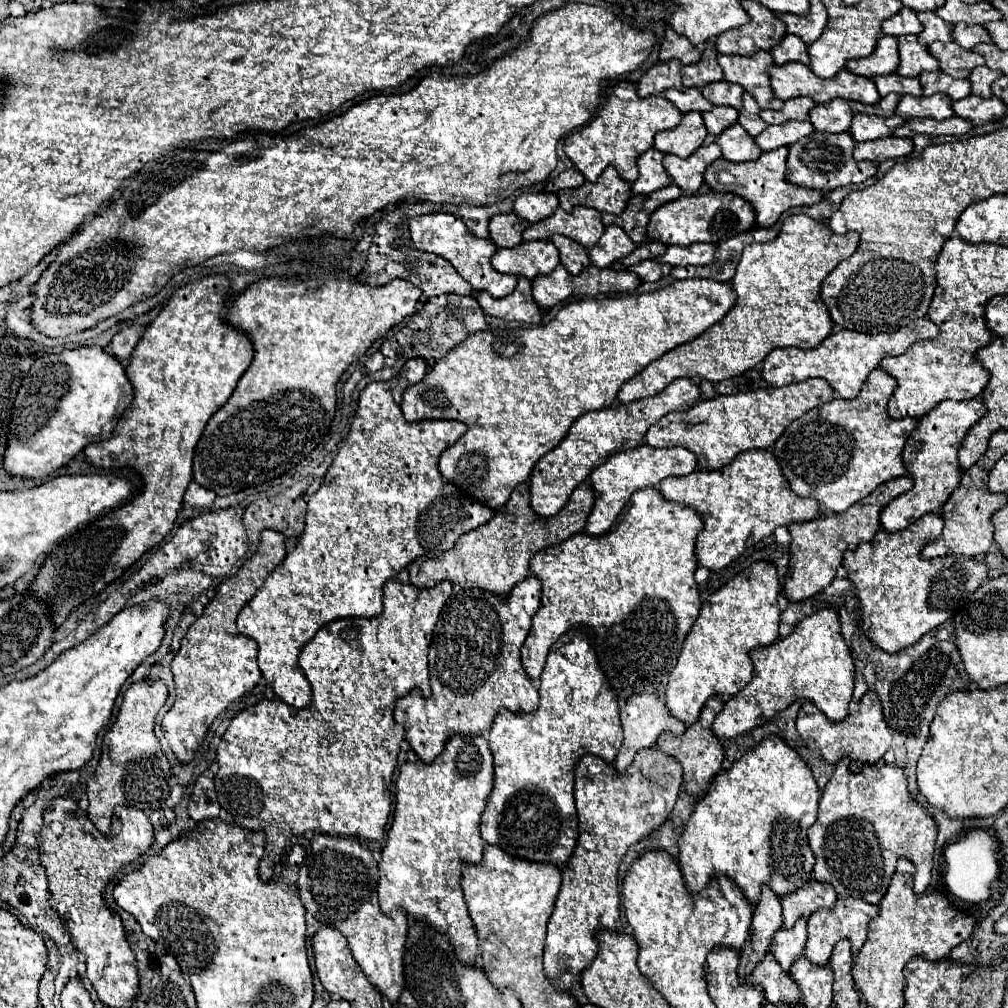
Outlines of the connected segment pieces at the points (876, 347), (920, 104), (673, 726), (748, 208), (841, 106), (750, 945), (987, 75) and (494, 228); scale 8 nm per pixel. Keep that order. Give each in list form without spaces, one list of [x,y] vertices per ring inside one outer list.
[[[917,318],[915,322],[907,324],[905,328],[893,332],[893,334],[861,334],[861,332],[849,332],[839,330],[835,334],[829,334],[817,348],[803,350],[803,348],[775,348],[767,354],[763,360],[761,376],[771,386],[787,386],[799,380],[807,378],[823,378],[829,382],[829,386],[835,390],[835,396],[841,396],[845,400],[851,400],[859,394],[863,382],[867,380],[867,374],[879,366],[879,362],[885,356],[899,356],[907,348],[911,348],[919,340],[931,340],[939,334],[939,328],[929,318]]]
[[[905,94],[899,100],[897,114],[903,118],[915,118],[915,116],[925,116],[925,118],[935,118],[935,120],[945,120],[953,116],[951,108],[951,98],[947,94],[933,94],[933,96],[911,96]]]
[[[633,694],[633,698],[629,698],[629,702],[625,702],[625,706],[621,708],[619,716],[621,716],[621,726],[623,726],[625,740],[623,740],[623,746],[621,746],[615,762],[613,762],[613,768],[617,770],[617,774],[623,774],[631,766],[635,754],[643,748],[653,746],[663,732],[669,732],[673,736],[681,736],[687,730],[683,722],[677,722],[677,718],[673,718],[665,710],[665,702],[655,694]]]
[[[707,192],[695,196],[679,196],[677,200],[659,206],[659,210],[651,214],[647,238],[665,242],[667,246],[671,244],[689,246],[693,242],[723,242],[753,226],[755,226],[755,210],[747,200],[735,194]]]
[[[831,100],[827,104],[817,104],[811,114],[811,124],[819,132],[847,132],[851,128],[853,112],[845,100]]]
[[[769,886],[761,892],[761,900],[757,904],[757,910],[753,912],[753,924],[751,924],[751,936],[745,948],[741,950],[738,966],[739,976],[751,976],[753,968],[765,958],[769,952],[771,940],[775,932],[783,926],[781,918],[781,900],[769,892]]]
[[[977,66],[977,68],[973,68],[971,70],[971,74],[969,74],[969,82],[971,82],[971,94],[975,94],[975,96],[981,96],[981,98],[989,98],[989,96],[993,96],[993,92],[991,92],[991,84],[997,80],[997,78],[1001,78],[1003,74],[999,72],[999,70],[989,70],[987,66]]]
[[[497,214],[489,222],[491,240],[497,244],[497,248],[511,248],[521,244],[521,234],[529,226],[525,218],[519,218],[517,214]]]

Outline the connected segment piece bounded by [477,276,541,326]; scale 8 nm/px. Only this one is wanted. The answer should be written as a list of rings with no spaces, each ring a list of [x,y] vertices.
[[[525,276],[517,278],[517,288],[505,298],[493,298],[485,292],[477,294],[477,302],[489,316],[497,316],[503,320],[517,320],[527,324],[541,324],[541,308],[531,296],[531,280]]]

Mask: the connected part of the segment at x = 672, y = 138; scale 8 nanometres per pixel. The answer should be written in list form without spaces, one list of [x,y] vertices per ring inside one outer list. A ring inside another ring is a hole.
[[[687,112],[683,114],[683,120],[679,126],[657,132],[655,148],[663,154],[675,154],[679,158],[687,158],[703,144],[705,136],[707,136],[707,130],[701,114]]]

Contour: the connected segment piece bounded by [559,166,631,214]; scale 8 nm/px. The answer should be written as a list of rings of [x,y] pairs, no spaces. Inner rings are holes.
[[[607,166],[597,182],[585,182],[579,188],[559,192],[559,206],[573,210],[573,206],[587,206],[609,214],[621,214],[631,198],[631,184],[619,178],[613,166]],[[629,190],[629,196],[627,196]]]

